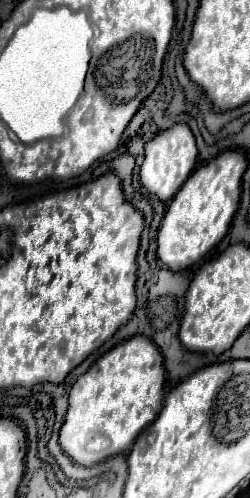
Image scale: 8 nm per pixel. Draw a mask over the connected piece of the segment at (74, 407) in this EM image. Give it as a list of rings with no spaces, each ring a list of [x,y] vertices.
[[[144,335],[130,337],[102,355],[70,389],[70,407],[60,429],[64,453],[82,467],[92,467],[126,451],[162,407],[164,365],[158,347]]]

